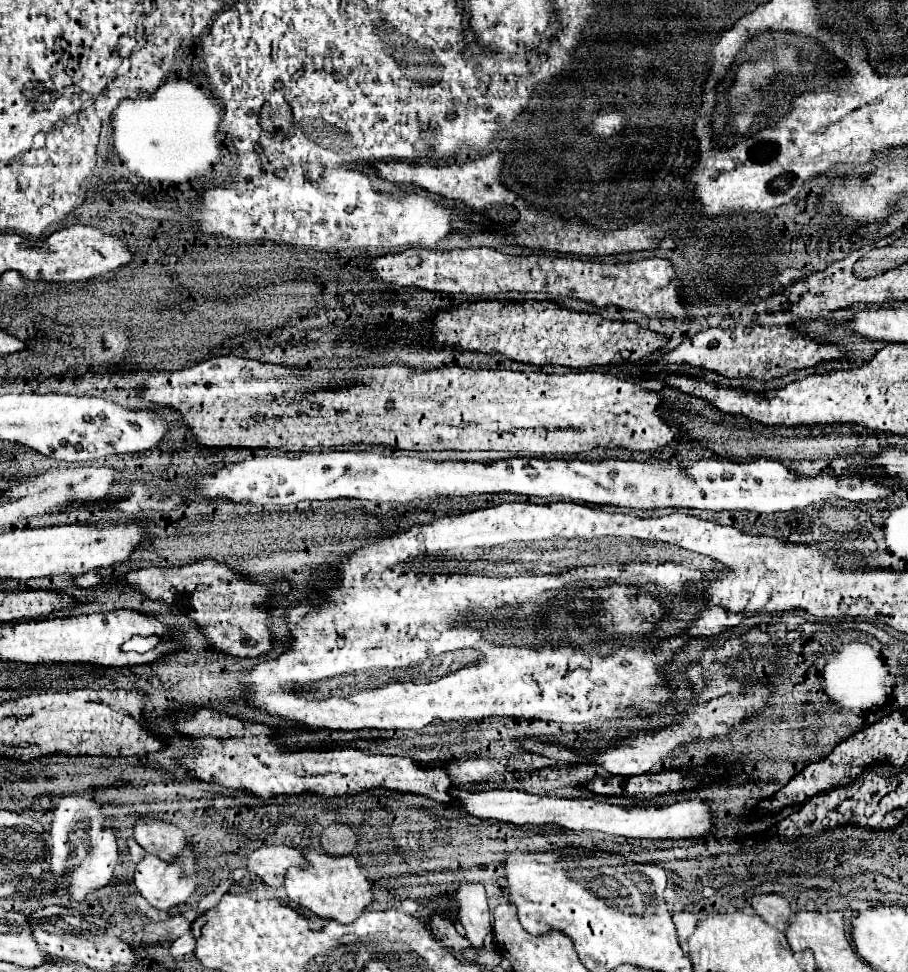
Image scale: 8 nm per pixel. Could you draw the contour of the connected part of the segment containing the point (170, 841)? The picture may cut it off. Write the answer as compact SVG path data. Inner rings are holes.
M139 817L135 821L133 837L147 853L159 855L165 861L181 855L183 847L187 845L185 833L179 827L151 817Z

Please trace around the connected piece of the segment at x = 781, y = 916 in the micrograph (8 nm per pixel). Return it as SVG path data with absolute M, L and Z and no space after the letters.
M761 893L751 897L751 907L755 913L765 919L773 927L785 927L785 923L791 917L791 907L789 903L779 895L779 893Z

